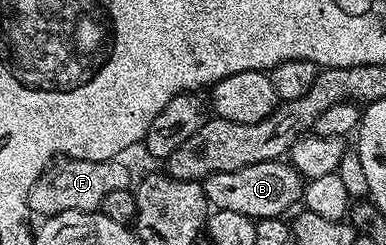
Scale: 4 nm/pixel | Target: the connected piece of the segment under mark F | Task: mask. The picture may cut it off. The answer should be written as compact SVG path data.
M68 159L51 162L38 178L36 185L28 193L28 205L35 216L45 217L65 211L97 211L104 197L116 189L130 187L130 171L118 159L108 161L88 161L87 159Z

